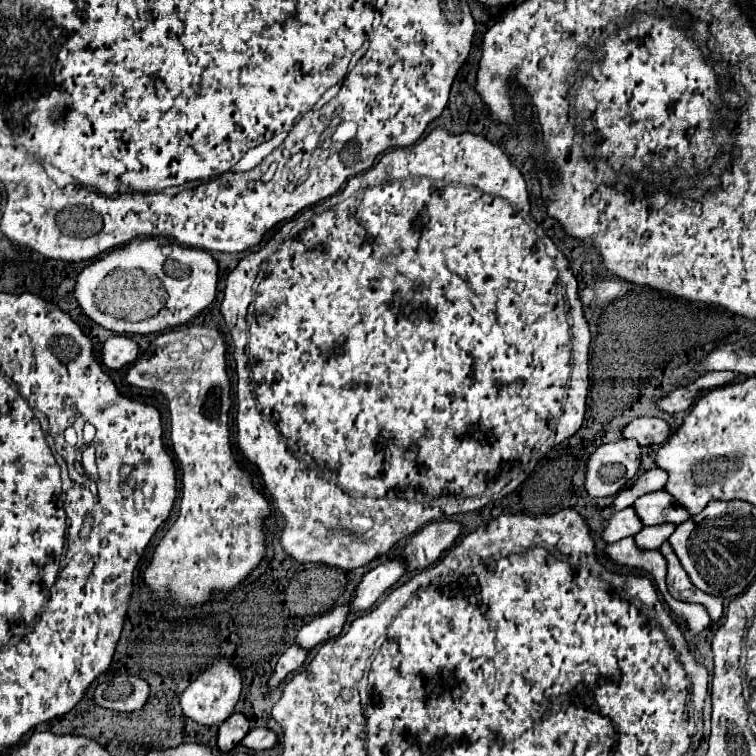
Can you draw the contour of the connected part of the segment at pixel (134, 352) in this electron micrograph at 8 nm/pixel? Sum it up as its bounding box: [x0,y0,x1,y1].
[102,336,138,368]

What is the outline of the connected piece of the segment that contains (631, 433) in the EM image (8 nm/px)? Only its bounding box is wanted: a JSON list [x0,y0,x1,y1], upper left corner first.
[624,418,672,446]

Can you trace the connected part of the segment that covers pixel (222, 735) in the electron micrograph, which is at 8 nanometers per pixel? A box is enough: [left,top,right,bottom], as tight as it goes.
[218,712,250,752]

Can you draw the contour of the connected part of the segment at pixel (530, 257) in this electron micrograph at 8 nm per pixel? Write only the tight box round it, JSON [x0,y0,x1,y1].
[220,128,590,570]

